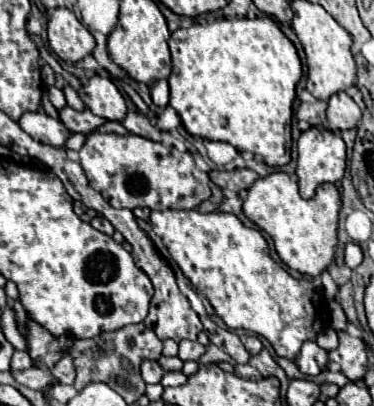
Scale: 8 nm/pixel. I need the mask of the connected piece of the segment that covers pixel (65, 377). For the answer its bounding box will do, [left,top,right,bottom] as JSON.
[53,355,75,385]

